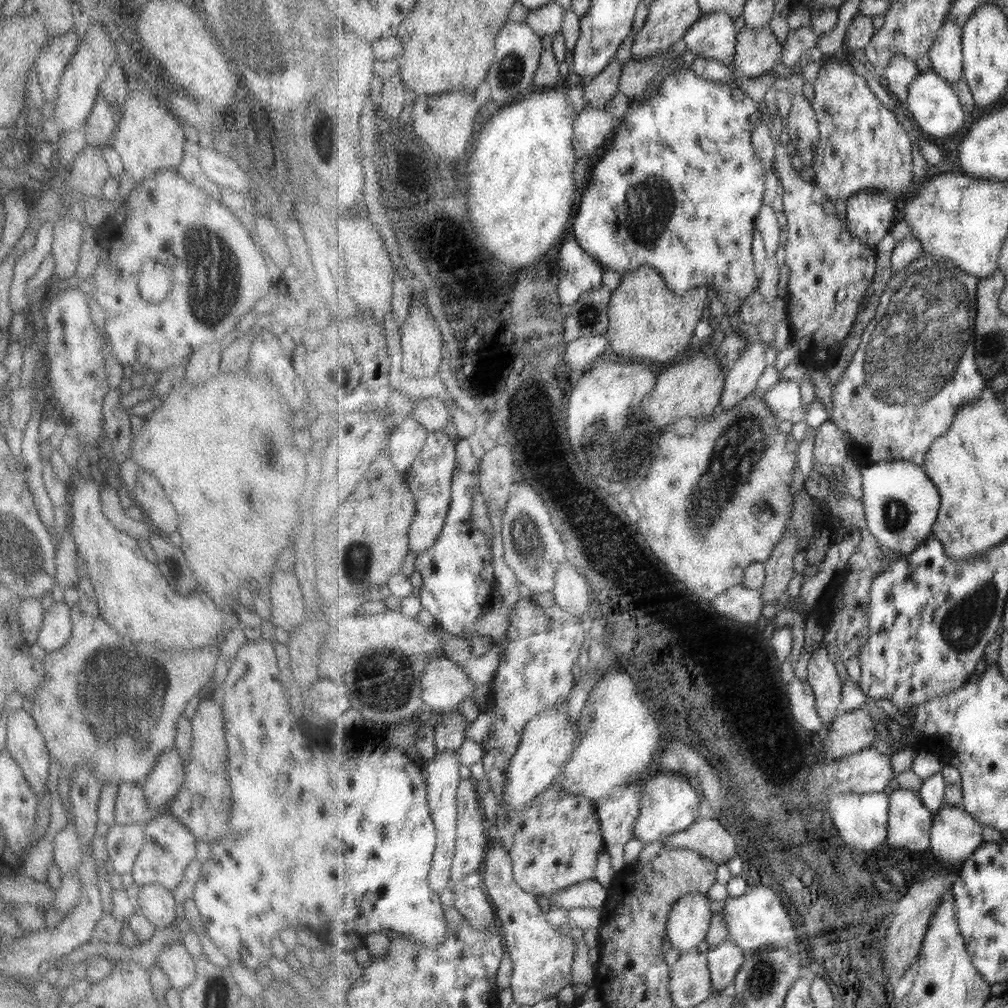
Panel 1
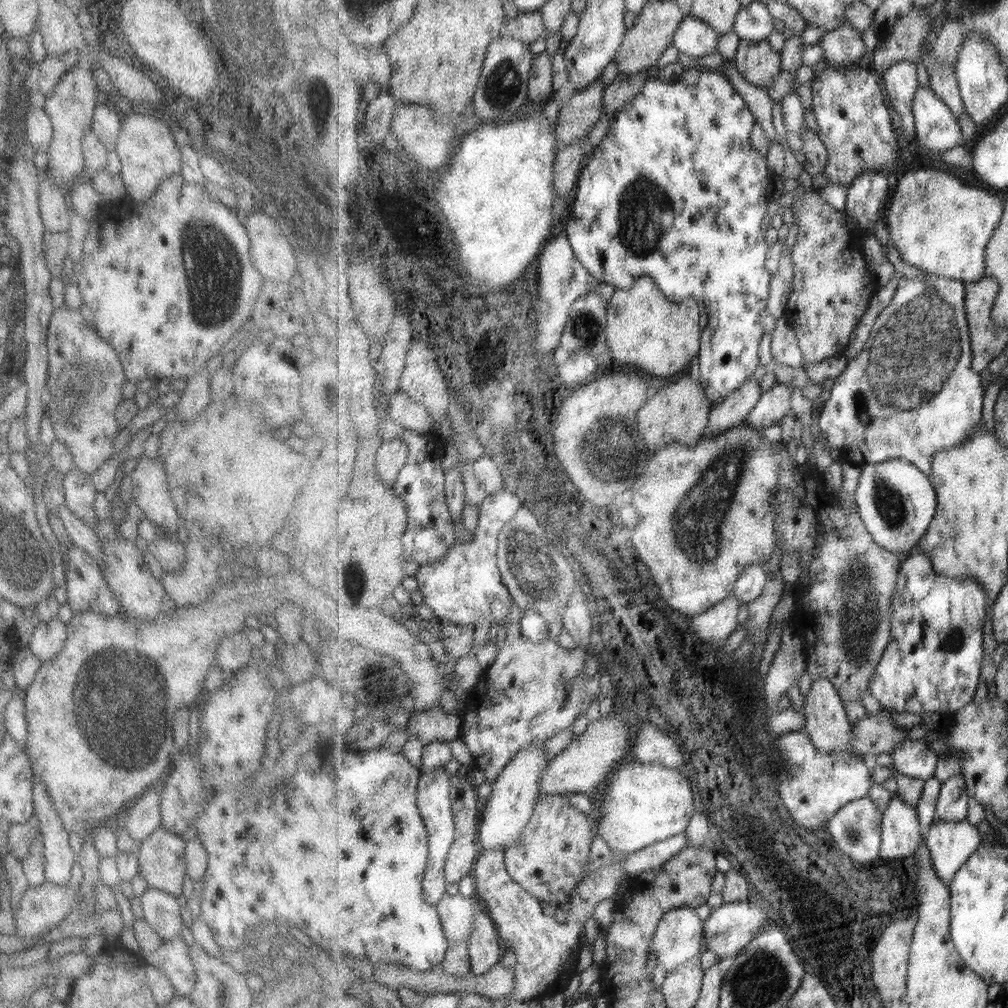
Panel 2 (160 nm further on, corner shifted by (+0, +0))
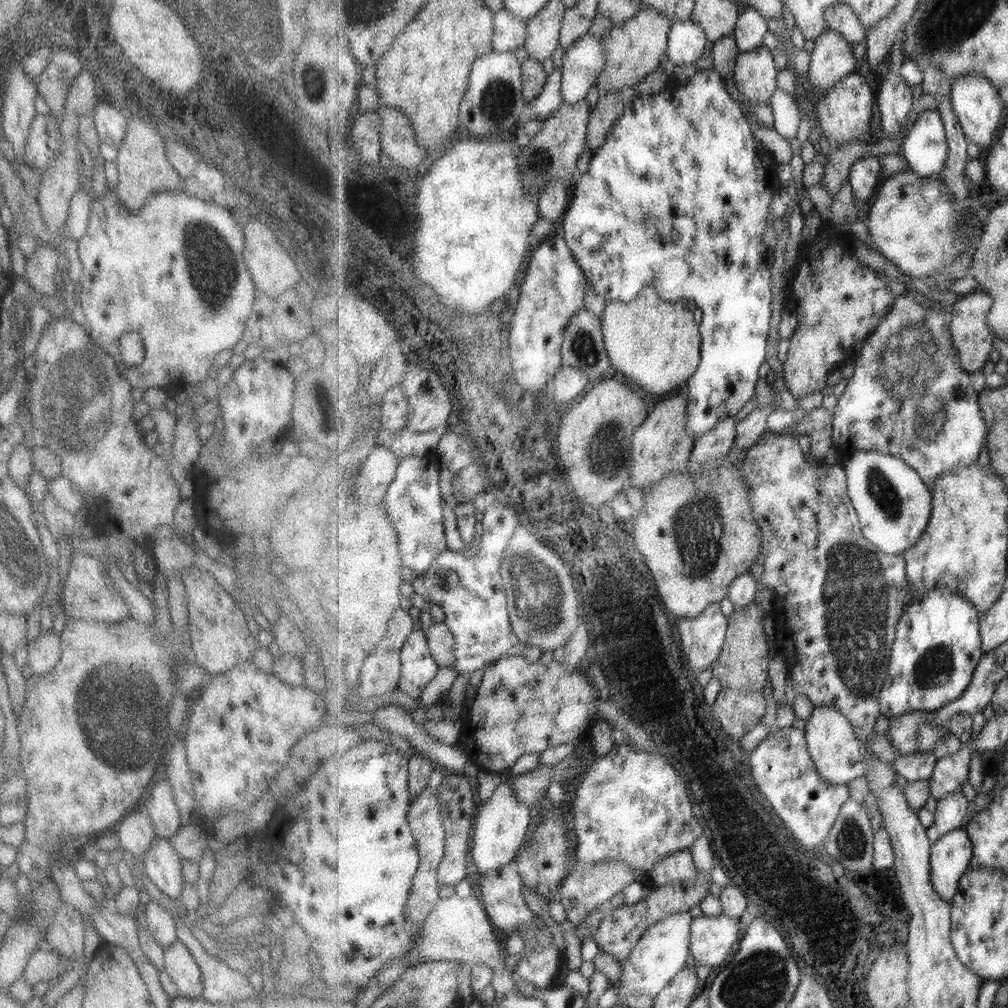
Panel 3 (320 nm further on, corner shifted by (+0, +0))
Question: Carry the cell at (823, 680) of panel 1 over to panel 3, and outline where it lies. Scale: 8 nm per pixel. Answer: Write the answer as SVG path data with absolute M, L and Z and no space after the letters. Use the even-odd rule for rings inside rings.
M817 707L806 721L805 742L815 761L815 767L819 769L819 776L829 784L850 784L852 780L866 776L875 760L879 762L869 746L858 739L854 728L854 724L835 707Z

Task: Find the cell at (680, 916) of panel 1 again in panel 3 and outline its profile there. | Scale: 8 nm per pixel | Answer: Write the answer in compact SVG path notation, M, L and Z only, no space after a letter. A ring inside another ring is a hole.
M691 912L673 914L649 927L646 934L631 951L630 958L621 964L622 975L617 979L620 1002L626 1002L631 994L641 997L650 995L653 999L685 968L690 953Z

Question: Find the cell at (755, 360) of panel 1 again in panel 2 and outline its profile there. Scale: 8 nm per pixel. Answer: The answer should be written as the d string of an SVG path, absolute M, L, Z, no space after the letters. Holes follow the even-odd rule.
M751 377L724 401L714 405L704 438L721 436L725 431L745 422L762 395L762 386Z

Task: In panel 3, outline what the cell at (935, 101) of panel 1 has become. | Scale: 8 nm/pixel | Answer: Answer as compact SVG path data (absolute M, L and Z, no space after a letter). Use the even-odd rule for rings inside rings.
M931 109L919 113L914 125L905 134L902 147L909 170L919 177L941 175L946 168L950 146L947 143L946 125L939 110Z

